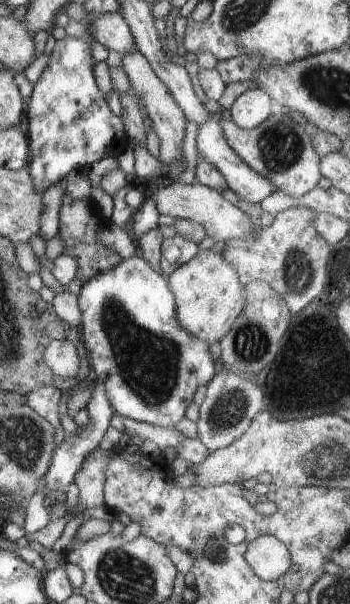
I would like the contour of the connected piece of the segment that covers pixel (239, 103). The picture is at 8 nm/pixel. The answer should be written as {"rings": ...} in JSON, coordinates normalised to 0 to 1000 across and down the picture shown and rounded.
{"rings":[[[746,146],[703,149],[671,164],[649,187],[686,212],[720,215],[774,190],[774,164]]]}

